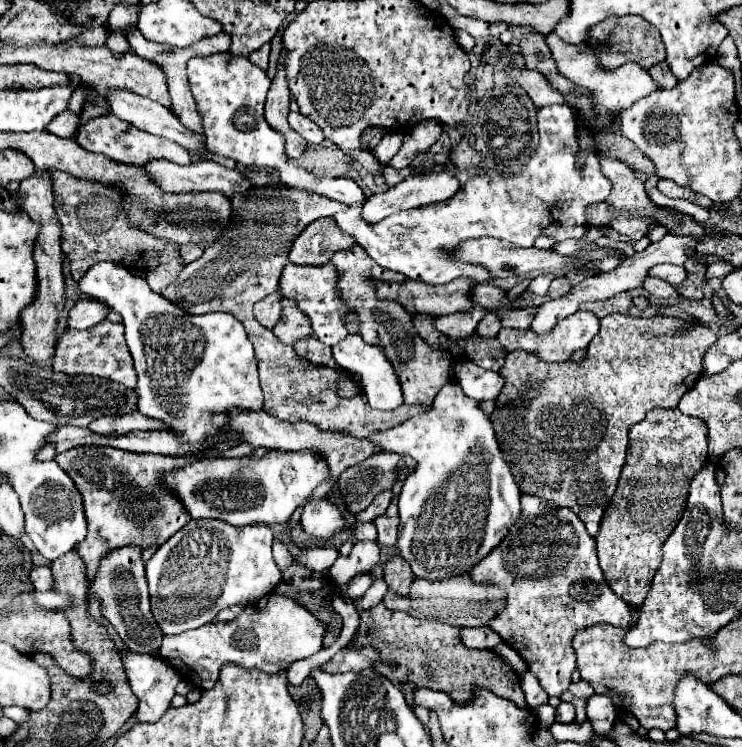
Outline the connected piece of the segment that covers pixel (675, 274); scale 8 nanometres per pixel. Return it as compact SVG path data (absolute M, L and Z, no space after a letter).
M656 265L656 267L650 269L650 275L668 281L674 287L682 287L688 281L686 269L684 267L678 267L678 265Z

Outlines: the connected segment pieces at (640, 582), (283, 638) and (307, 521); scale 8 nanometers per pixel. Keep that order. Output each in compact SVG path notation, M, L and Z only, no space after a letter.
M652 409L642 423L630 429L626 463L612 501L602 515L596 545L606 583L632 607L640 607L646 593L650 591L656 567L660 567L660 547L664 545L664 539L668 539L668 535L672 533L672 527L676 527L676 523L680 521L680 515L684 513L684 503L688 499L688 479L692 479L692 475L700 471L700 463L704 463L704 459L708 459L708 427L702 419L684 415L680 413L680 409Z
M268 593L254 605L248 605L234 621L210 623L180 635L166 635L160 655L182 673L182 679L200 689L212 689L220 669L226 663L244 669L260 669L264 673L286 671L296 659L306 659L322 649L326 623L318 621L308 609L294 599L278 593Z
M326 499L310 501L306 505L306 509L302 511L300 523L304 525L306 533L310 533L314 537L322 537L322 539L332 537L336 531L342 531L346 527L342 511Z

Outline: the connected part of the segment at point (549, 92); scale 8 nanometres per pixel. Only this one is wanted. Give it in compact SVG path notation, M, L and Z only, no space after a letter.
M508 65L506 71L508 71L510 77L518 79L518 83L526 89L526 93L530 95L530 99L536 103L538 109L546 107L546 105L552 105L552 103L560 103L560 105L566 103L564 95L560 91L556 91L542 73L528 71L528 69L520 71L520 69L512 67L512 65Z

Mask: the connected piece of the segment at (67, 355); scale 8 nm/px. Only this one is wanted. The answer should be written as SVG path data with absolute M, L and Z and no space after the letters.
M108 319L86 331L64 331L58 339L56 355L52 361L54 371L62 371L66 375L96 375L104 379L112 379L124 383L126 387L136 387L136 371L132 363L132 355L124 341L124 325L110 323Z

